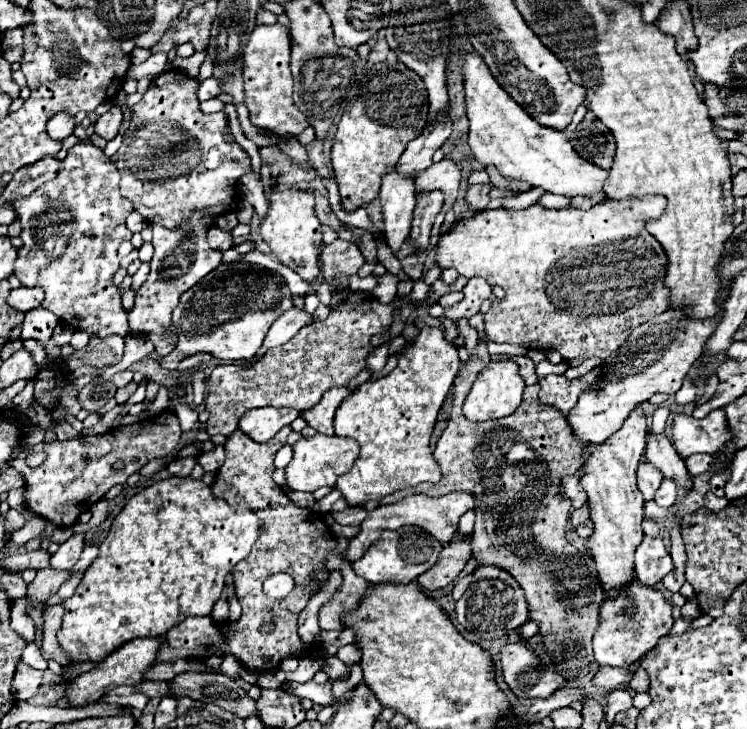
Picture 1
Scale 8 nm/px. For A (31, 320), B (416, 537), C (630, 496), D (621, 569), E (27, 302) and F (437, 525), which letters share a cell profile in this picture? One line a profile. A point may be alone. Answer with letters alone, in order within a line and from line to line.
A
B
C D
E
F

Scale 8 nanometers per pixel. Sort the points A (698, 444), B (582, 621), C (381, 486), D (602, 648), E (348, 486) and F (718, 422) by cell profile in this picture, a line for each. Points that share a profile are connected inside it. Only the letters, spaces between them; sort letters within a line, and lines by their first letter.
A F
B
C E
D

